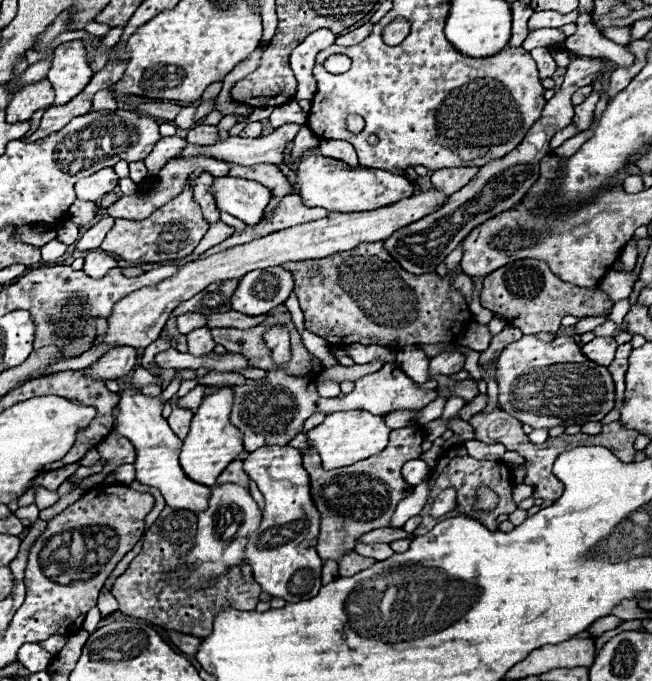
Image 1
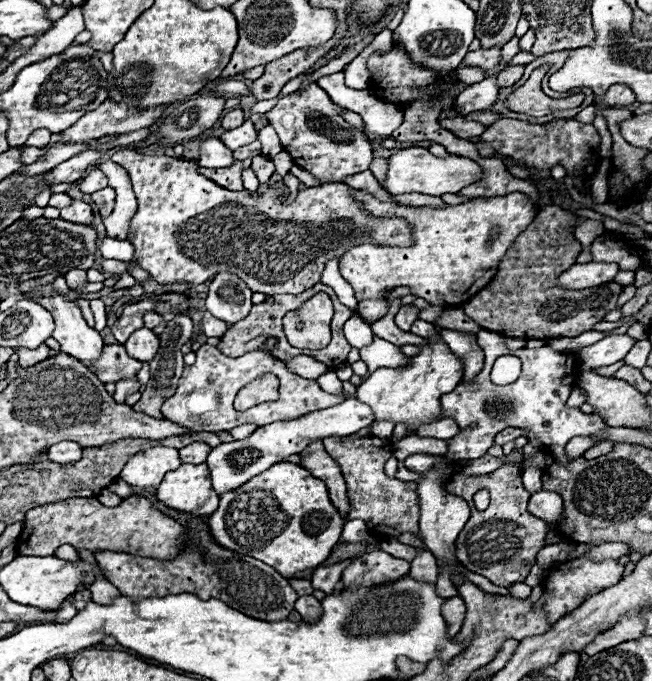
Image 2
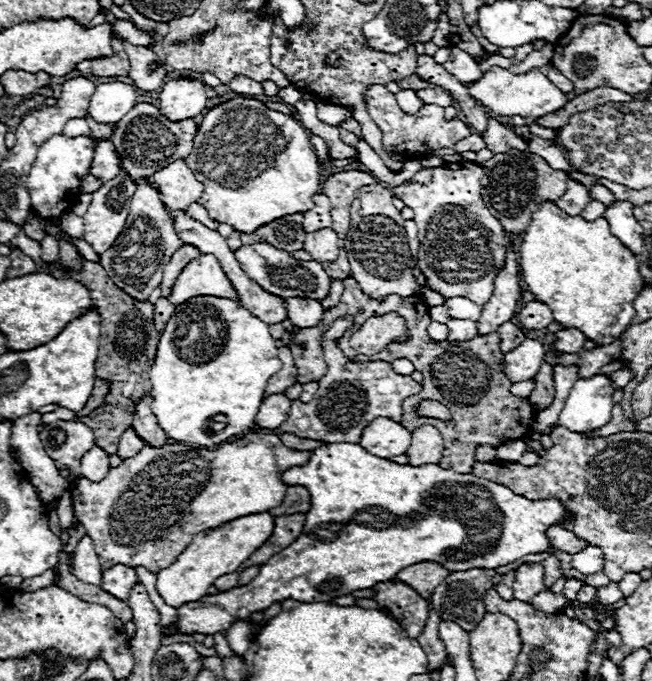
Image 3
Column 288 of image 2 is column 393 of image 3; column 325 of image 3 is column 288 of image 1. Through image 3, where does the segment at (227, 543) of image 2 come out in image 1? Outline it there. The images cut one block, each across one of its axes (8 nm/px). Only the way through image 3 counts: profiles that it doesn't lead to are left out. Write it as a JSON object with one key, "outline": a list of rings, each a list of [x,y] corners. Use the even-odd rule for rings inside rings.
{"outline":[[[262,446],[248,452],[242,462],[244,472],[258,484],[266,500],[262,524],[248,540],[246,552],[256,582],[262,592],[286,602],[300,602],[316,596],[322,586],[318,576],[318,570],[322,570],[322,560],[316,554],[320,514],[310,498],[308,472],[302,468],[302,452],[292,446]],[[288,522],[302,522],[302,526],[286,526]],[[300,570],[302,578],[298,578],[298,584],[292,584],[294,574]]]}

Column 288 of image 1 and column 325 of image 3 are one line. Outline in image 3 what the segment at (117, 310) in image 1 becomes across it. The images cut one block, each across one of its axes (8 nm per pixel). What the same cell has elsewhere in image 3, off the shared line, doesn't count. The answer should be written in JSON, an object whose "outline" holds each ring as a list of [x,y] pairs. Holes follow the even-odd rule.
{"outline":[[[322,228],[316,232],[308,232],[304,240],[304,250],[310,252],[316,262],[334,262],[338,258],[340,240],[332,228]]]}

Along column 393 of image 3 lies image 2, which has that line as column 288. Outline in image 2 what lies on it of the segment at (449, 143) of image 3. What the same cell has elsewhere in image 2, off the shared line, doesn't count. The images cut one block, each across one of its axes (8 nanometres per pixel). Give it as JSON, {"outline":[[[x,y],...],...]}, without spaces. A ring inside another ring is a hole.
{"outline":[[[308,84],[302,92],[280,96],[276,106],[266,112],[268,122],[274,126],[284,150],[290,152],[294,164],[322,182],[338,182],[346,176],[364,172],[374,158],[366,134],[344,122],[338,116],[338,110],[344,108],[336,106],[322,88],[318,88],[316,84]]]}

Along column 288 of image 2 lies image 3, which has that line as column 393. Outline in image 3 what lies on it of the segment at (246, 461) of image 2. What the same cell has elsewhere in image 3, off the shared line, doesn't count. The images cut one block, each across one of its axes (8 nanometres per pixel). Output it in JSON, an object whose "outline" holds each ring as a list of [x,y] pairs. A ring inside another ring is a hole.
{"outline":[[[378,416],[362,430],[360,446],[366,452],[380,456],[380,458],[400,456],[410,446],[410,432],[402,424],[390,418]]]}

